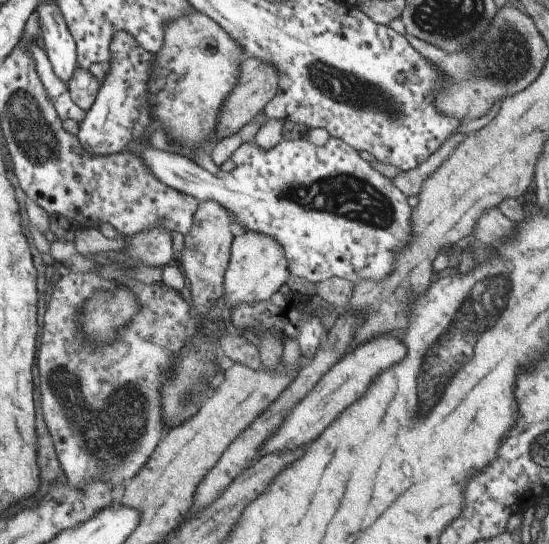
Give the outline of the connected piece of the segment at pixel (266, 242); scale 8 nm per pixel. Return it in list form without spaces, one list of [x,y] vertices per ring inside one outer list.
[[[246,230],[242,235],[232,238],[220,299],[229,310],[240,303],[270,299],[271,295],[277,293],[278,288],[286,282],[290,274],[287,267],[286,257],[272,237]]]

